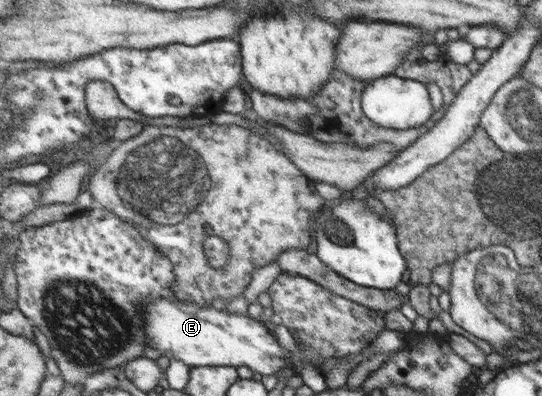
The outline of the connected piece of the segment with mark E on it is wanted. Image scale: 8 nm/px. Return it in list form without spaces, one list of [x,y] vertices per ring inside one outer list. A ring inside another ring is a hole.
[[[162,296],[144,302],[142,315],[146,324],[148,346],[159,350],[162,357],[186,362],[190,367],[247,366],[260,375],[271,375],[277,371],[285,375],[296,375],[289,351],[281,347],[261,323],[248,315],[231,315],[224,309],[217,310],[215,304],[205,306],[184,299],[173,301]]]

